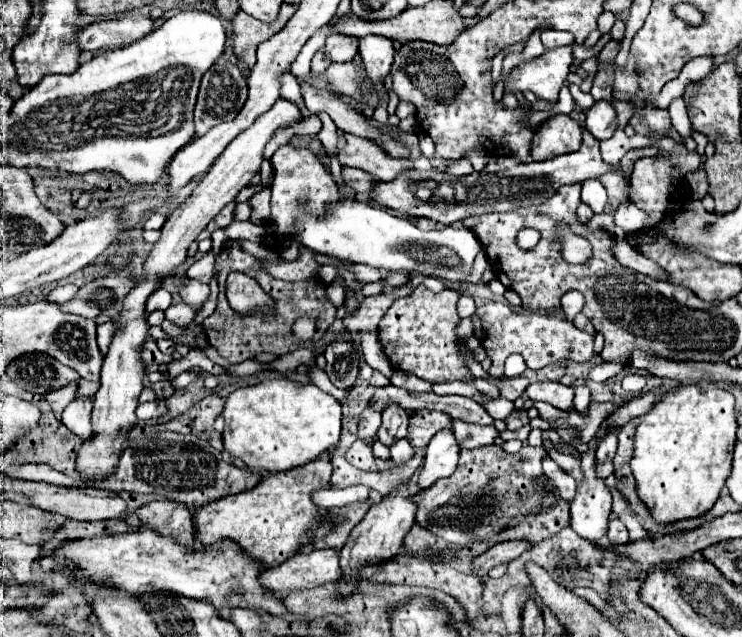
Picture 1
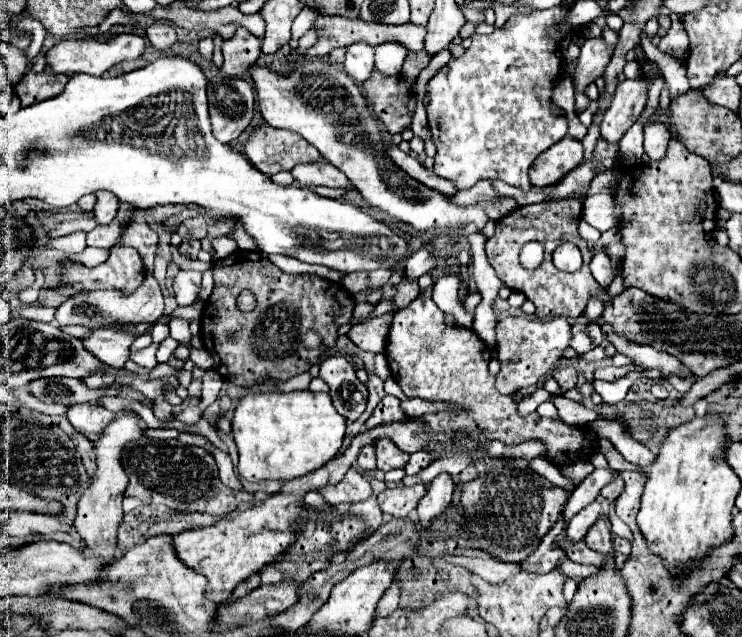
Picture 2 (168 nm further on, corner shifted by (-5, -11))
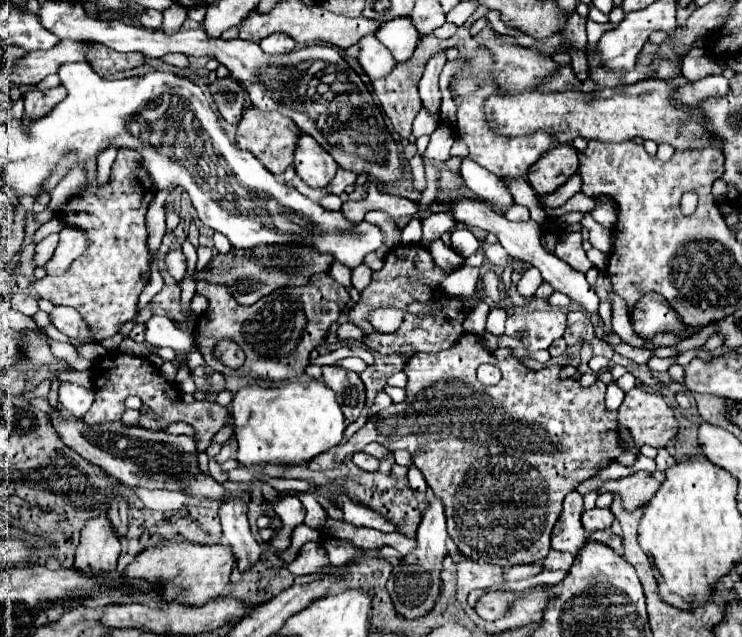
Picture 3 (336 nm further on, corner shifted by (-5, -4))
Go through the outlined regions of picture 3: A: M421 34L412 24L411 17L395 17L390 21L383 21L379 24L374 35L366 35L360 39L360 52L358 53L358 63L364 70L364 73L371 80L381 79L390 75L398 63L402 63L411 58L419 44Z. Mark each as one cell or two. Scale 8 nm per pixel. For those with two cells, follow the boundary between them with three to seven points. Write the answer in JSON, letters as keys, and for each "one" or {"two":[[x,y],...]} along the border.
{"A":{"two":[[373,36],[387,49],[398,62]]}}

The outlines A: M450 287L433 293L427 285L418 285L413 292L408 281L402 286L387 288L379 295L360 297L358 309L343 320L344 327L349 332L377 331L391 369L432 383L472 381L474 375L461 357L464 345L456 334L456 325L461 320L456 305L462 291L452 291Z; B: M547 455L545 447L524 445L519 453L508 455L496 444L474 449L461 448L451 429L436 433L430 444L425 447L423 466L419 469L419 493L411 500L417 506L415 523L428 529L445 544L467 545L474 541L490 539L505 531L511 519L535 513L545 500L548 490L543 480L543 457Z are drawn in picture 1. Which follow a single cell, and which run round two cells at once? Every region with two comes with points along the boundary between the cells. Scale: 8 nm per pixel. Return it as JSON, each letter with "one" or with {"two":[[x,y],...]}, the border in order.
{"A":{"two":[[412,291],[408,296],[398,298],[385,311],[377,324],[377,330]]},"B":{"two":[[460,447],[455,469],[448,476],[439,479],[428,488],[420,490]]}}

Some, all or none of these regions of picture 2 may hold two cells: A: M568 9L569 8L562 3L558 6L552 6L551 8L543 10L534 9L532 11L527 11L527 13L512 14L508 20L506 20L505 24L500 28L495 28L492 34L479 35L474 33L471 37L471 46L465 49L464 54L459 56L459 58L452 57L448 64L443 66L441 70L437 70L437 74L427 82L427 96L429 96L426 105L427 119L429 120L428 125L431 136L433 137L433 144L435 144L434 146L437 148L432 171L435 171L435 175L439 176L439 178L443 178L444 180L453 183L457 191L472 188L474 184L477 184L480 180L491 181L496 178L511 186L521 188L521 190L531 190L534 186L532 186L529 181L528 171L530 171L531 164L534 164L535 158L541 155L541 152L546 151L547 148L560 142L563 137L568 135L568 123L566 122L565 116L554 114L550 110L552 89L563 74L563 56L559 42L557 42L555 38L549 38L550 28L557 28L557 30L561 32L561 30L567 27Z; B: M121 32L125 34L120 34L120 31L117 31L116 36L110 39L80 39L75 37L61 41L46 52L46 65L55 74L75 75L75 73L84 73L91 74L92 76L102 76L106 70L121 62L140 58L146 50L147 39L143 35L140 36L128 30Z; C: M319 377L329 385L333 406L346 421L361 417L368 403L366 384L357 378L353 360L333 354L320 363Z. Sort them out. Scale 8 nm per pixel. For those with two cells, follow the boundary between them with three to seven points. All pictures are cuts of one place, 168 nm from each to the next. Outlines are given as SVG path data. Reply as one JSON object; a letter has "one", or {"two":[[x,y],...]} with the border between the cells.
{"A":"one","B":"one","C":"one"}

